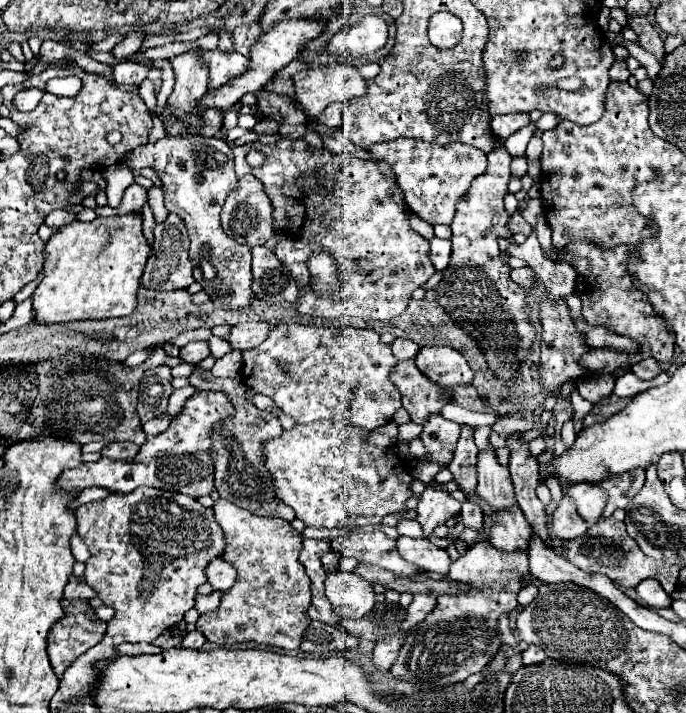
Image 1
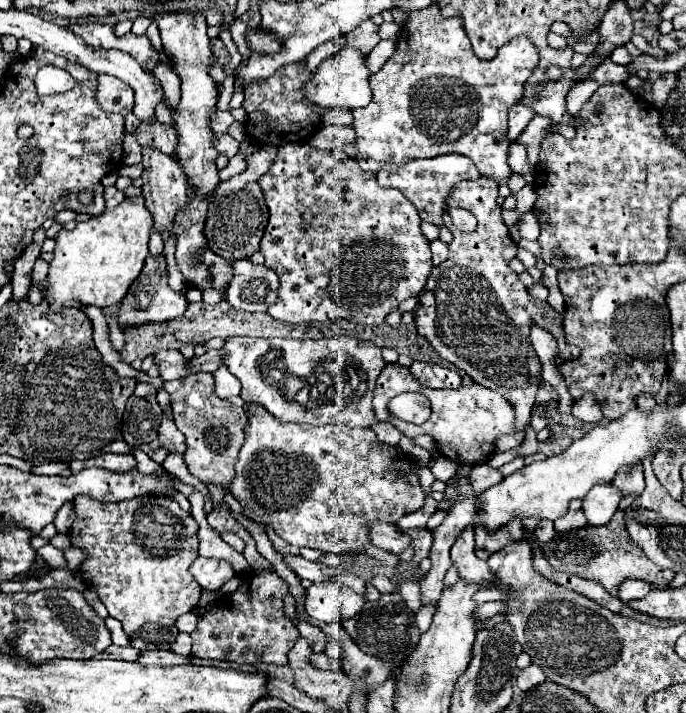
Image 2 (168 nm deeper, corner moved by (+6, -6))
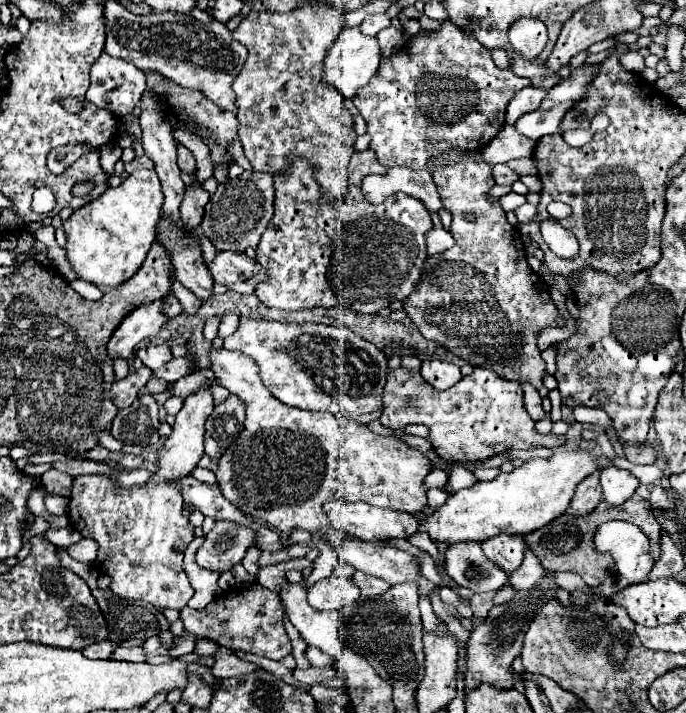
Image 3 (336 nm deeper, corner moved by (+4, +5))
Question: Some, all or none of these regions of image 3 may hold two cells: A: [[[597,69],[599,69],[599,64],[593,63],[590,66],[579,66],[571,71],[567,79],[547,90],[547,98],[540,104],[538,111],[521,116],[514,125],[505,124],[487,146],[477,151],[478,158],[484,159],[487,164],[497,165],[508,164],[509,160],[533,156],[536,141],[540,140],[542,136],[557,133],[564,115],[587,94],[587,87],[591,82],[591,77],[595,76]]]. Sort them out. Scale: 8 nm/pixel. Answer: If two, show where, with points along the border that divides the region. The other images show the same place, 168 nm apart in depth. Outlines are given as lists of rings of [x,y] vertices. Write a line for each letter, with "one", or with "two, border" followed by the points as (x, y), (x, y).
A: two, border (514, 125), (520, 133), (535, 141)

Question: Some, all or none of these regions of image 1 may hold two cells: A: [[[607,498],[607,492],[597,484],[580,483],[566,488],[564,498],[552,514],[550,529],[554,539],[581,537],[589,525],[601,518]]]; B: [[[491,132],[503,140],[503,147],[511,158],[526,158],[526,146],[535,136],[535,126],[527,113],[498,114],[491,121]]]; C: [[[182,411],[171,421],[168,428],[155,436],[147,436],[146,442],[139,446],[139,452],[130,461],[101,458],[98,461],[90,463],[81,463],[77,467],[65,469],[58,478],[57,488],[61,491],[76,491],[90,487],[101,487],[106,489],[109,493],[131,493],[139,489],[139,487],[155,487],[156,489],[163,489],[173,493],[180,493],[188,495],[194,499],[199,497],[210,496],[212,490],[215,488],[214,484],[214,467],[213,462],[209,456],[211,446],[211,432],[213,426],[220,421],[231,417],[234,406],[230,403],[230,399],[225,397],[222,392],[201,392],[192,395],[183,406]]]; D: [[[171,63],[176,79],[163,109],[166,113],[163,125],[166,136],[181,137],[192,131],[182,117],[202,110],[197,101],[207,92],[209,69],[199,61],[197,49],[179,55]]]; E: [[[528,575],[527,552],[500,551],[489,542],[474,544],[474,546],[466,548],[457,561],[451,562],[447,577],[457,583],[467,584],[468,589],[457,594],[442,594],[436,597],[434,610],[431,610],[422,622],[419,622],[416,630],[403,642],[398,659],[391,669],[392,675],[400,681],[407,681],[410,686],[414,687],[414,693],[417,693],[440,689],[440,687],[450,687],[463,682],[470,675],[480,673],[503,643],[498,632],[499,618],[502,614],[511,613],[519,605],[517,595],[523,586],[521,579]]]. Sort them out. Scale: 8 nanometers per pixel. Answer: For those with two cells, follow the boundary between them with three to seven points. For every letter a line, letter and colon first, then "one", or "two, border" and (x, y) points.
A: two, border (565, 496), (569, 496), (574, 501), (577, 512), (589, 524)
B: two, border (531, 122), (522, 126), (503, 140)
C: one
D: one
E: one

